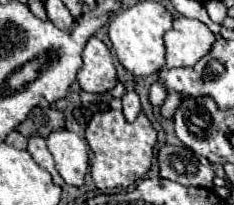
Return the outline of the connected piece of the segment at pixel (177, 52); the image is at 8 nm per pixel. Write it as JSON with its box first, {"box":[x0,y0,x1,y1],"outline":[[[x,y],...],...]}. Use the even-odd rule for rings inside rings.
{"box":[165,17,215,69],"outline":[[[179,17],[173,21],[173,29],[165,33],[167,69],[191,67],[203,55],[207,55],[215,43],[215,35],[201,21]]]}

